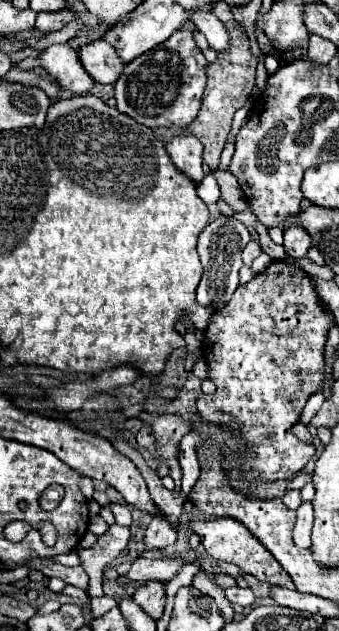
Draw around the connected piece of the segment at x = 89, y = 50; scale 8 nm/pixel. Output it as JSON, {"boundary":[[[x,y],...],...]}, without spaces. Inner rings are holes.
{"boundary":[[[105,40],[83,44],[77,52],[81,56],[81,66],[99,84],[115,84],[115,80],[121,76],[125,68],[117,52]]]}

